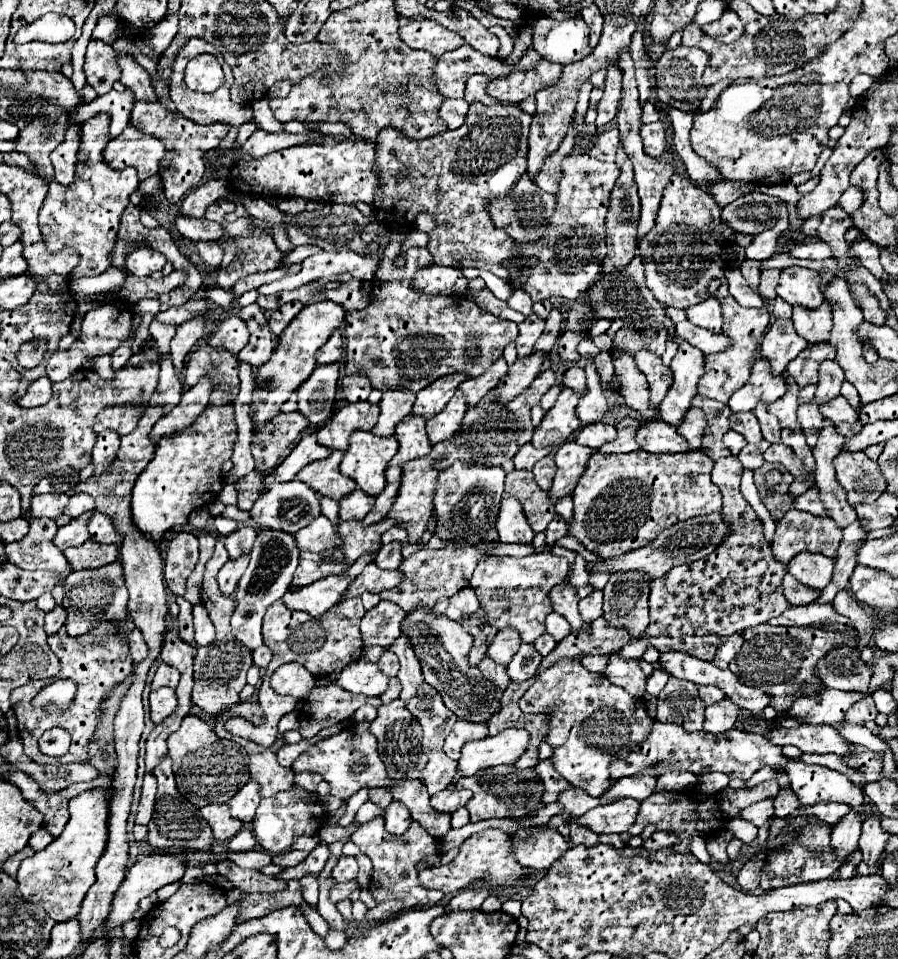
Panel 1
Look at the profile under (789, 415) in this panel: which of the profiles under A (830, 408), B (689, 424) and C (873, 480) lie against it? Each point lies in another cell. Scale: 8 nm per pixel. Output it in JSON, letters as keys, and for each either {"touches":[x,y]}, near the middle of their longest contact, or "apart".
{"A":"apart","B":"apart","C":"apart"}

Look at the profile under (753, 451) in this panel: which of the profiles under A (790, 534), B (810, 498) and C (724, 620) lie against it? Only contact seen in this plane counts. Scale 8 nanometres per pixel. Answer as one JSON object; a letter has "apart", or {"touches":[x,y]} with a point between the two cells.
{"A":"apart","B":"apart","C":{"touches":[740,462]}}

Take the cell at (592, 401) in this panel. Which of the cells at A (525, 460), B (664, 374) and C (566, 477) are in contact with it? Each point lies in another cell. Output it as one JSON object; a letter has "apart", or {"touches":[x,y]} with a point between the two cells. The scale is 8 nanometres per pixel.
{"A":"apart","B":"apart","C":"apart"}

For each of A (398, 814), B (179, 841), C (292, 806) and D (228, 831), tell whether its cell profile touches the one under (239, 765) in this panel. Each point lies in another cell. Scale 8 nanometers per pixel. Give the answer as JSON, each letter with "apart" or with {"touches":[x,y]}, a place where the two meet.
{"A":"apart","B":{"touches":[177,786]},"C":"apart","D":{"touches":[213,803]}}

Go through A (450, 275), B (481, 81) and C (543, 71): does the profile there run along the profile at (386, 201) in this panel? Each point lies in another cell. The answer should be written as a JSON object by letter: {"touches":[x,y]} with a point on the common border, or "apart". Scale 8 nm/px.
{"A":{"touches":[447,266]},"B":{"touches":[484,103]},"C":{"touches":[509,102]}}

